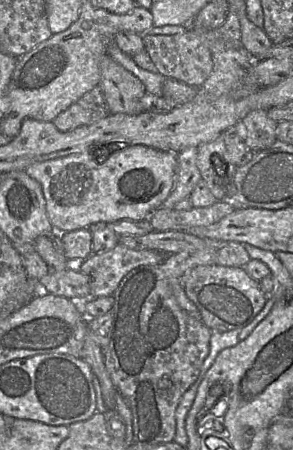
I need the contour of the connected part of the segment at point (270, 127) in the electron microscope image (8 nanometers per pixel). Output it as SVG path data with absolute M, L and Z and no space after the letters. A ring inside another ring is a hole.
M267 110L251 111L235 127L245 144L254 152L270 148L277 140L277 122L267 115Z

